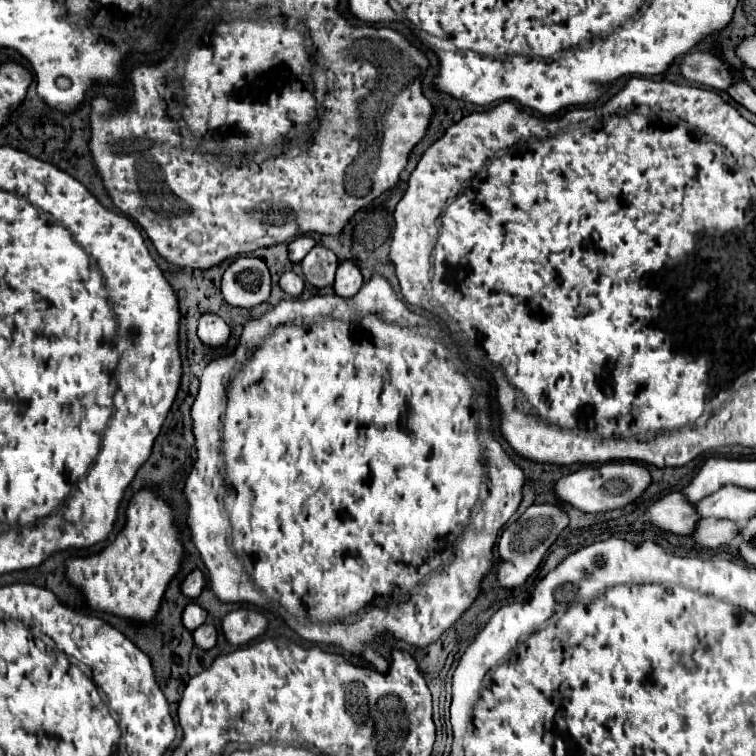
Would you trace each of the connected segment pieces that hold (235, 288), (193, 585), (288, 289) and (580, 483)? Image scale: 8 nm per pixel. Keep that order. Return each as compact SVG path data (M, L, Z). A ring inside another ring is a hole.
M240 256L236 258L222 276L222 294L224 300L238 308L252 308L270 298L270 272L266 268L266 262L254 256Z
M194 570L194 572L190 572L190 574L184 578L184 582L180 584L180 592L182 592L182 594L186 594L186 598L194 600L194 598L198 598L198 596L200 596L200 592L202 592L204 584L206 584L204 574L202 574L200 570Z
M284 272L284 274L280 276L280 288L282 288L286 294L290 294L290 296L300 296L300 294L302 294L302 288L304 288L304 282L302 282L302 278L300 278L298 274L294 274L294 272Z
M606 462L600 466L584 466L560 478L554 490L560 496L560 500L572 504L582 512L610 512L636 502L650 484L652 476L646 466L634 462Z

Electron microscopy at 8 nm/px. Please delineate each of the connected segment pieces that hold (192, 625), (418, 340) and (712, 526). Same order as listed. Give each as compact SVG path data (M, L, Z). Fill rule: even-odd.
M190 602L190 604L184 608L182 624L184 624L190 632L194 632L198 626L202 626L202 624L206 622L206 618L208 618L208 612L206 612L204 608L200 608L198 604Z
M372 274L372 278L352 298L342 298L342 296L336 296L336 294L324 294L324 296L316 294L316 296L310 296L308 300L288 298L288 300L280 300L280 304L276 308L262 314L258 319L248 320L243 326L239 339L240 343L232 352L232 356L212 360L206 366L206 370L204 370L204 374L200 378L200 392L198 392L194 406L192 406L192 432L194 432L194 440L196 440L194 442L196 460L194 460L192 470L190 470L190 474L186 478L186 484L184 484L184 496L186 496L186 502L188 502L188 520L186 520L186 524L190 528L192 542L194 542L196 550L200 552L200 558L202 558L206 570L208 570L210 586L212 586L214 594L222 602L248 602L248 604L259 608L262 607L276 612L276 615L282 616L286 620L286 624L298 636L302 636L304 640L314 642L314 644L338 646L338 648L346 650L348 654L366 660L378 672L388 672L390 664L374 648L374 642L378 642L386 634L390 634L394 640L406 642L410 646L428 648L430 644L440 640L440 636L448 628L452 628L456 624L456 620L472 606L472 602L476 600L477 595L482 591L482 580L492 570L496 538L498 538L500 530L504 528L504 524L512 518L512 514L518 510L518 506L522 502L522 488L524 488L524 480L526 480L522 468L514 464L514 460L506 454L502 444L494 438L488 442L486 462L484 462L484 452L482 452L482 446L478 444L478 420L476 420L474 410L472 410L472 400L476 398L476 392L474 392L472 384L466 380L466 376L462 372L456 370L448 348L438 338L422 336L422 334L418 334L416 330L412 330L408 326L422 328L424 332L428 332L432 322L426 316L408 310L408 306L396 296L392 284L382 274ZM310 316L326 316L326 318L318 318L318 320L312 320L312 322L304 322L302 326L296 326L296 324L300 324L302 320L310 318ZM486 463L488 463L488 490L490 490L490 494L484 500L484 504L474 510L474 514L470 518L468 514L472 512L474 504L480 500L480 486L482 486L482 480L484 480L484 474L486 474ZM230 528L232 528L232 548L234 548L236 554L232 554L230 548L228 548L228 532L230 532ZM456 540L458 540L458 550L460 552L450 562L450 556L454 554ZM370 602L386 602L386 604L374 604L374 608L386 608L386 610L366 610L366 608L370 608ZM294 616L302 618L302 620L336 622L336 624L302 622L302 620L296 620Z
M704 518L692 536L696 542L700 542L708 548L716 548L716 546L732 542L738 536L738 530L742 530L740 524L734 524L732 520Z

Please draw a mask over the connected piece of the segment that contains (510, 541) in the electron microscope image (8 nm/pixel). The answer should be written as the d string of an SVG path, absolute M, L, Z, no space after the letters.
M536 504L536 506L530 506L514 524L510 524L502 532L500 542L498 542L498 552L502 556L502 562L500 562L500 568L498 568L500 586L504 586L504 588L522 586L526 582L526 578L538 568L544 554L556 542L558 534L568 526L568 522L570 522L568 512L562 510L560 506Z

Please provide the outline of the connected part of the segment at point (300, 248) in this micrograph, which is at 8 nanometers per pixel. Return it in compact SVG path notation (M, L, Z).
M298 236L288 244L288 252L290 252L290 260L292 262L300 262L312 248L316 246L314 238L310 236Z

